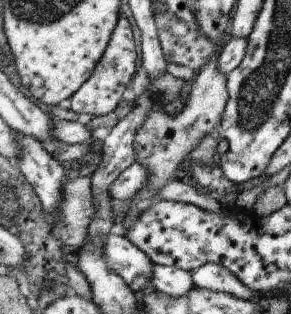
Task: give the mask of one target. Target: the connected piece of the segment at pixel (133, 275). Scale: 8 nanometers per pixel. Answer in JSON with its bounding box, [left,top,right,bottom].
[104,230,155,294]

